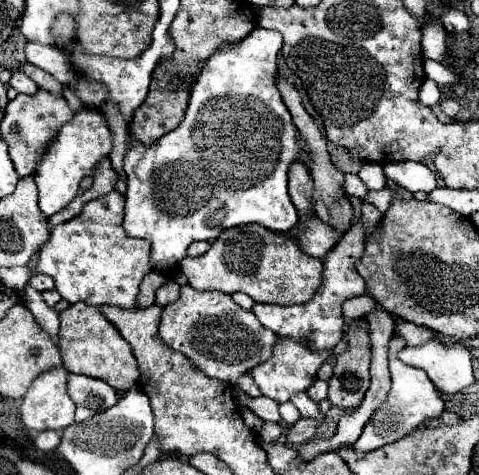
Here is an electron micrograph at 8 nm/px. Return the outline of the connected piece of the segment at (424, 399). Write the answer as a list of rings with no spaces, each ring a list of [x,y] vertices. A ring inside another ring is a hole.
[[[396,359],[390,363],[390,379],[392,379],[392,383],[390,383],[386,403],[382,403],[378,407],[378,411],[374,411],[374,417],[370,417],[370,421],[366,423],[366,429],[362,431],[362,437],[358,437],[358,441],[354,443],[354,449],[362,451],[362,453],[368,453],[372,449],[378,449],[382,445],[388,445],[388,443],[394,443],[394,441],[406,437],[408,433],[412,433],[414,429],[424,425],[424,421],[434,419],[434,417],[442,415],[442,411],[444,411],[442,393],[434,387],[430,377],[422,369],[408,367]]]

